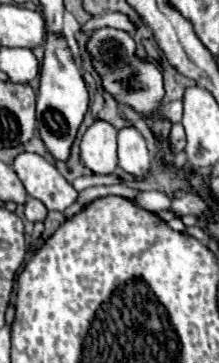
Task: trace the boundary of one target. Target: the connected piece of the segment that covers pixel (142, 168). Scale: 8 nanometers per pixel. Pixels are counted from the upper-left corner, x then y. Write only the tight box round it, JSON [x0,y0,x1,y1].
[118,127,150,179]

